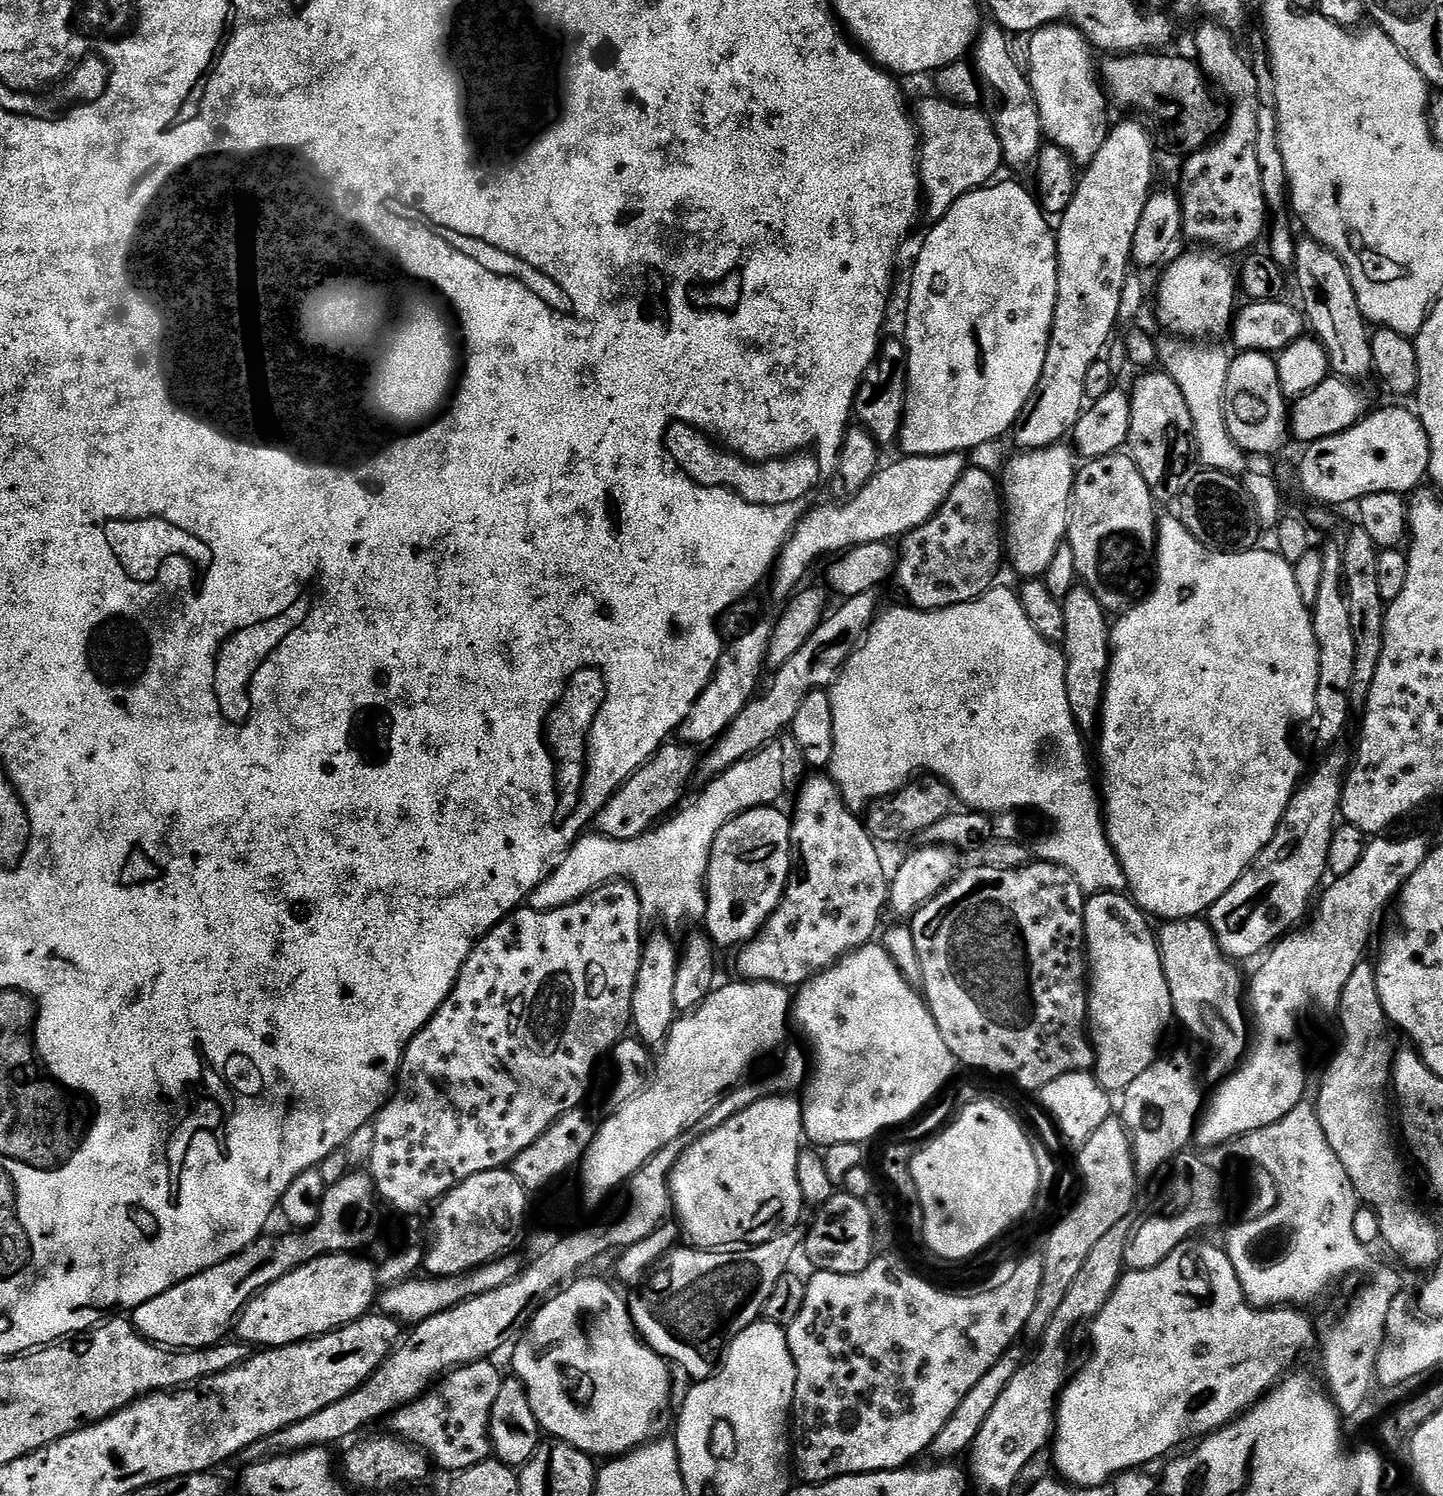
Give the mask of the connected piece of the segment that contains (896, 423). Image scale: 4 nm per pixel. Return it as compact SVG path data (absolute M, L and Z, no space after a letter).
M885 339L874 367L860 383L854 409L859 427L866 429L877 444L895 445L900 439L900 428L904 424L904 407L908 393L908 346L903 339Z

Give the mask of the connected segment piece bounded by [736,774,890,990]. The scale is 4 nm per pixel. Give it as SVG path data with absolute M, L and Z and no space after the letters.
M809 775L794 797L796 813L793 811L790 816L794 863L788 889L759 934L739 949L740 957L736 960L736 968L745 981L783 984L789 990L807 984L812 977L834 967L843 956L855 952L863 944L873 943L875 936L872 935L876 927L877 932L881 927L880 915L889 907L890 887L890 876L884 873L884 860L880 857L881 849L869 834L865 821L848 809L840 786L831 775Z

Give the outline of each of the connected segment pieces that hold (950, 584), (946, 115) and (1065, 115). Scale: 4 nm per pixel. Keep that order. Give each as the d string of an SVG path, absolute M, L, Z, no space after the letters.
M965 467L962 478L950 492L950 498L922 526L908 532L898 544L898 559L894 573L894 585L905 596L907 603L923 612L942 610L950 606L962 606L962 602L974 602L997 583L1000 563L1006 560L1006 513L1002 503L1002 488L997 477L986 470Z
M935 98L915 105L914 119L920 134L918 167L926 212L932 218L944 216L967 192L985 187L1004 164L1004 151L987 112L979 107L964 108L949 100Z
M1067 22L1048 24L1031 33L1026 75L1045 137L1070 153L1077 165L1086 166L1102 150L1110 131L1110 101L1098 75L1098 60L1088 39Z

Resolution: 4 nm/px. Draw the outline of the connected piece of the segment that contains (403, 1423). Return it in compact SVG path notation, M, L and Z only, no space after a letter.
M491 1359L476 1360L473 1364L461 1364L451 1372L440 1377L424 1395L419 1396L413 1404L405 1404L393 1412L390 1417L391 1431L401 1440L408 1441L415 1448L421 1448L429 1461L449 1474L464 1472L470 1466L478 1466L478 1462L489 1459L493 1455L490 1438L490 1410L494 1410L494 1398L498 1398L498 1390L502 1373L492 1365Z

